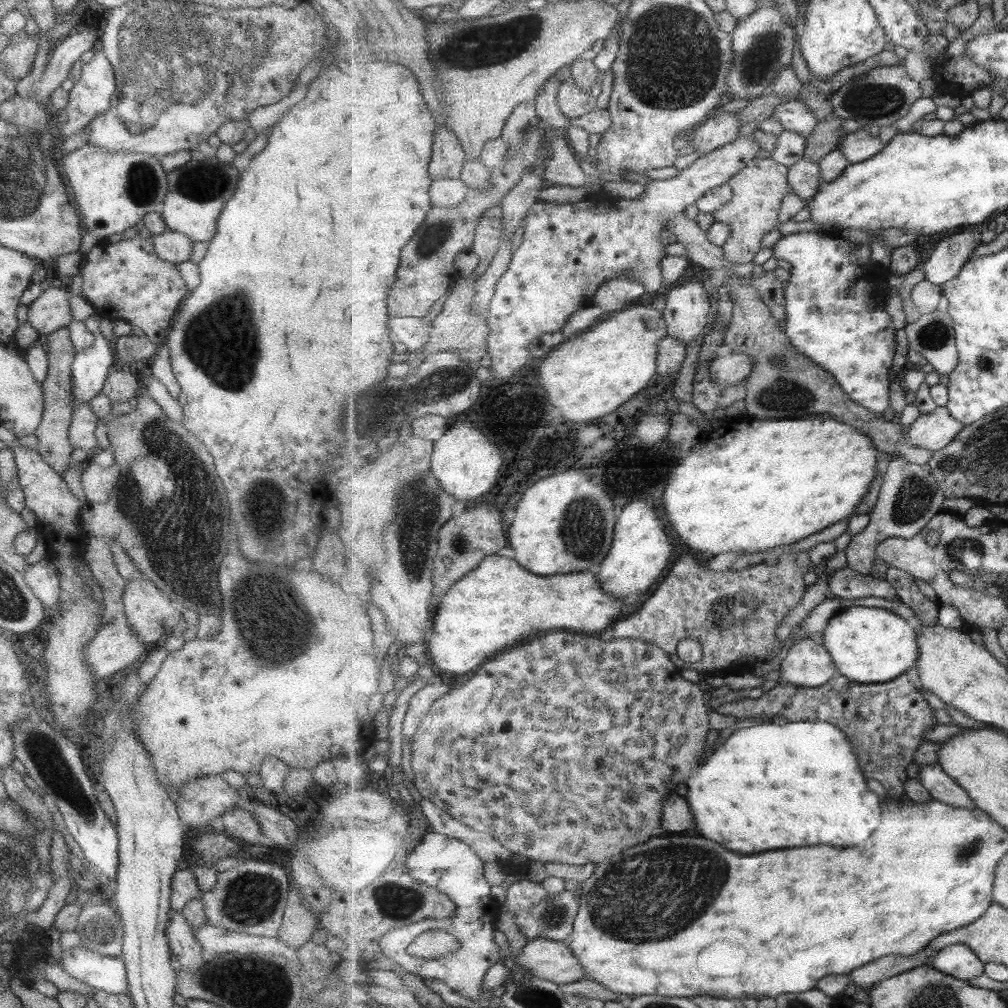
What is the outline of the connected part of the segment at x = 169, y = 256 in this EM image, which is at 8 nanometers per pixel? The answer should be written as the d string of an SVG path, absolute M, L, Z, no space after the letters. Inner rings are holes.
M167 229L163 234L154 235L152 238L155 252L166 262L186 262L193 254L194 242L184 234Z

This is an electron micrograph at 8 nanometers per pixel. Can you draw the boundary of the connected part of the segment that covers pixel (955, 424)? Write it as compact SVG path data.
M937 407L918 418L907 436L910 436L910 442L918 448L939 451L950 446L966 427L967 424L952 416L949 407Z

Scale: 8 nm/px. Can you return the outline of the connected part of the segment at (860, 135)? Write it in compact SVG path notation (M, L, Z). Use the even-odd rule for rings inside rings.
M864 129L844 136L838 149L842 149L848 155L851 164L858 164L874 158L886 146L888 143L882 138L872 136L869 130Z

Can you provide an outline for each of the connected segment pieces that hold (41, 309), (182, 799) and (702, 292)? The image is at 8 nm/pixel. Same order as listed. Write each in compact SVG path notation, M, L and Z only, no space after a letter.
M64 286L48 287L28 308L27 323L44 337L68 326L72 320L70 291Z
M221 775L196 778L178 789L176 805L180 820L191 828L205 828L208 822L230 812L241 800L237 789Z
M700 278L687 279L684 285L668 292L666 298L664 316L669 322L669 335L686 341L689 346L694 338L706 330L710 322L712 302L708 282Z

